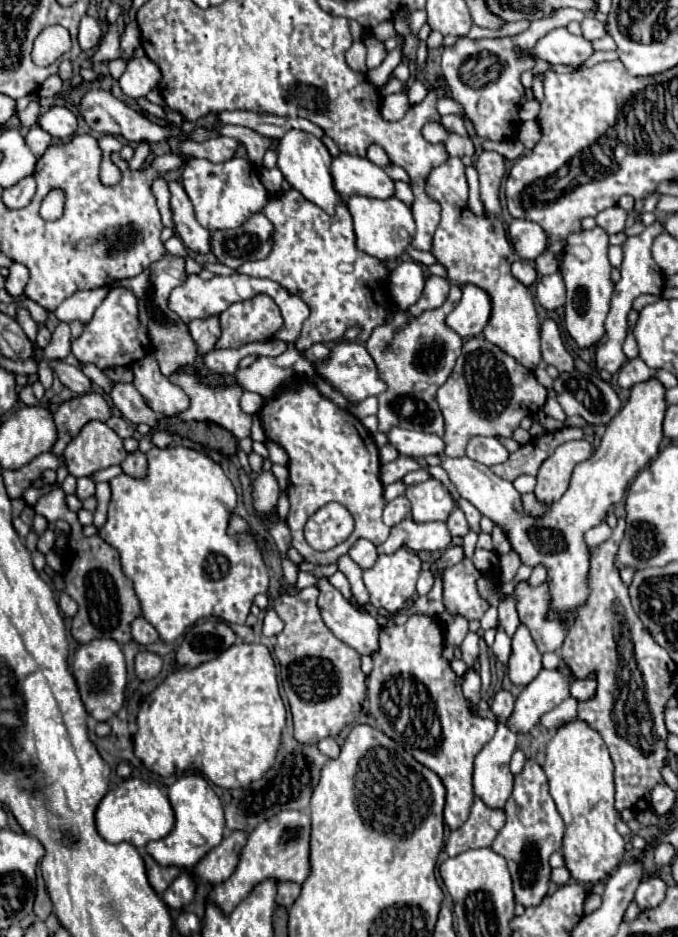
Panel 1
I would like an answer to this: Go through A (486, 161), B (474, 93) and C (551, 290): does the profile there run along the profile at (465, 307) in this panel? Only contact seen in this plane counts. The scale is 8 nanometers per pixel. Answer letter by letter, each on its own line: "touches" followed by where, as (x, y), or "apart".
A: apart
B: apart
C: apart

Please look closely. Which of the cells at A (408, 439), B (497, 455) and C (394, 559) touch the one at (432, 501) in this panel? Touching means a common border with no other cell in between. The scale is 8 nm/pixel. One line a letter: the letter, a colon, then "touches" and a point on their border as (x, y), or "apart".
A: apart
B: apart
C: apart

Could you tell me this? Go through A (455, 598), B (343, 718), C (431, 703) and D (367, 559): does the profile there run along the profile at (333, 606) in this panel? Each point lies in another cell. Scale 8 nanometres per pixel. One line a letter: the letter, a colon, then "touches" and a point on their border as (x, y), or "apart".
A: apart
B: touches (328, 627)
C: touches (378, 642)
D: apart

